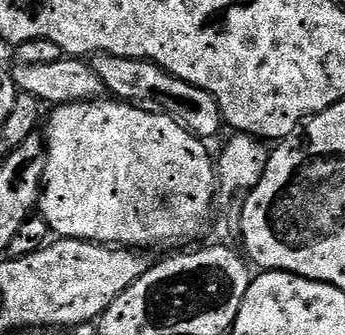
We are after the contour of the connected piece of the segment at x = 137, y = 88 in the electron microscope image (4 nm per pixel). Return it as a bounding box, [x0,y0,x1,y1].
[88,52,224,142]

